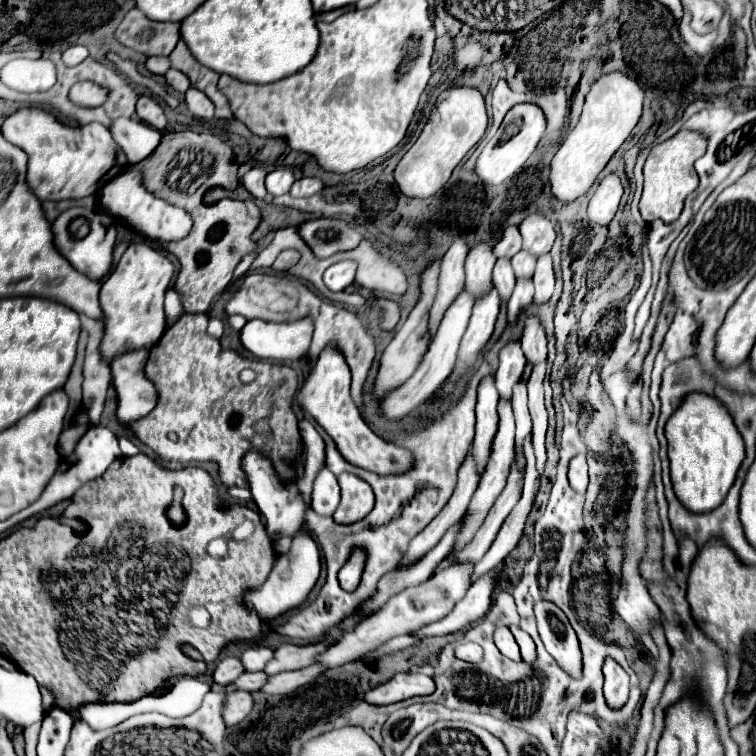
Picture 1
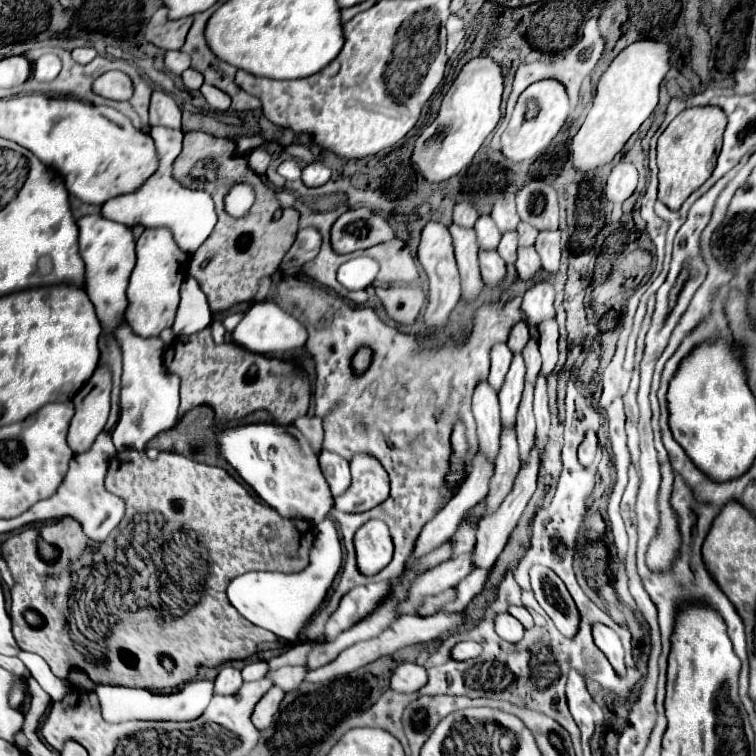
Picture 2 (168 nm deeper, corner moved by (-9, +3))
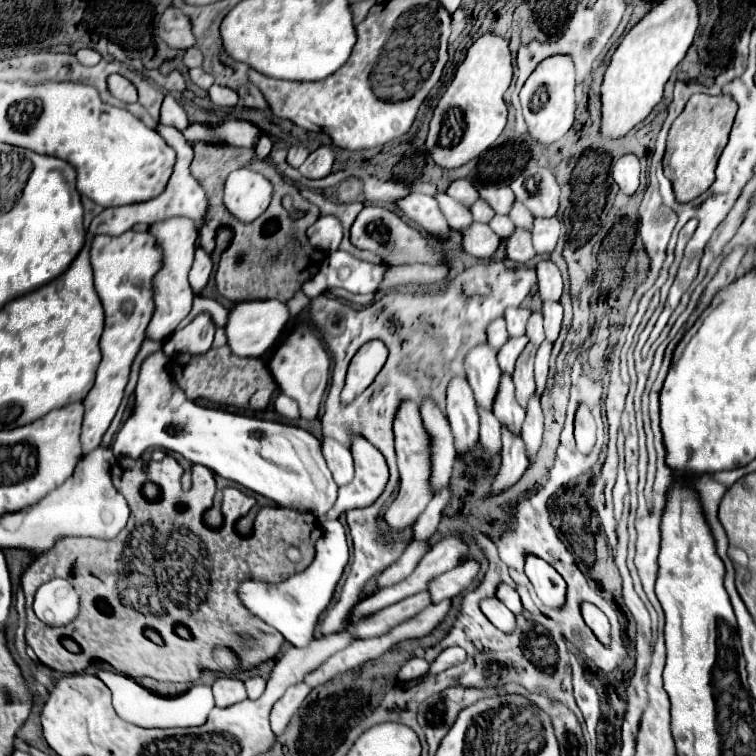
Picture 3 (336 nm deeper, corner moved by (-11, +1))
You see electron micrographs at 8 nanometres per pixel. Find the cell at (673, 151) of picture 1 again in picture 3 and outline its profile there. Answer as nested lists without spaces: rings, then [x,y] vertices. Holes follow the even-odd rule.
[[[695,93],[687,101],[683,113],[675,119],[667,135],[667,149],[663,157],[663,169],[667,179],[673,183],[673,191],[679,203],[687,203],[703,193],[715,181],[717,159],[723,145],[729,141],[729,131],[737,113],[737,103],[731,95],[705,95]]]

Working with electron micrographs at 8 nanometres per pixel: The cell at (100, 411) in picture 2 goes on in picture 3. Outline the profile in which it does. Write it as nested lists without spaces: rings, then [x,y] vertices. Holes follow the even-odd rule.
[[[127,231],[119,237],[99,235],[91,245],[91,265],[95,273],[95,289],[105,309],[105,331],[101,335],[103,361],[97,369],[95,385],[85,399],[85,419],[81,433],[85,455],[99,447],[107,427],[111,425],[111,419],[121,405],[133,359],[141,349],[147,325],[155,311],[153,277],[163,265],[163,251],[149,231]]]

